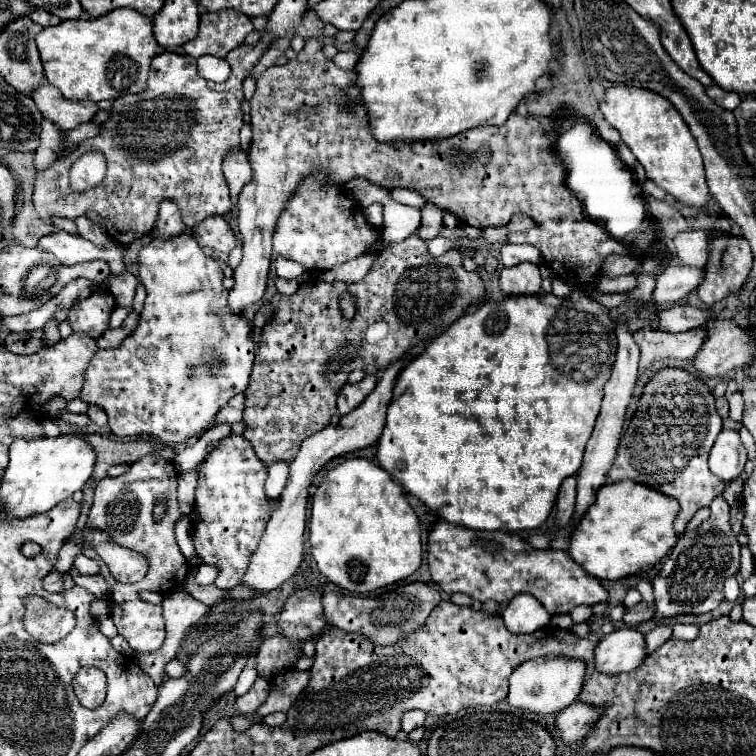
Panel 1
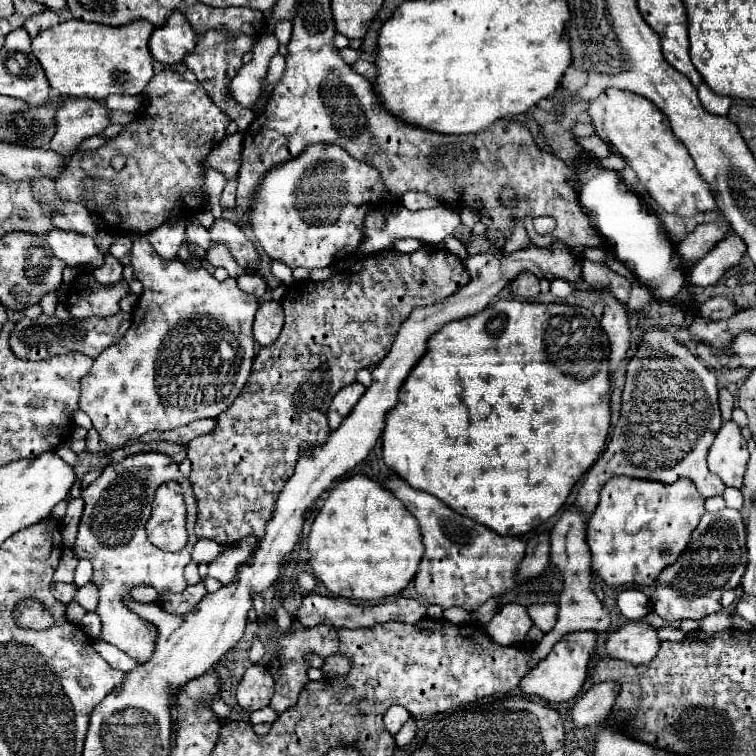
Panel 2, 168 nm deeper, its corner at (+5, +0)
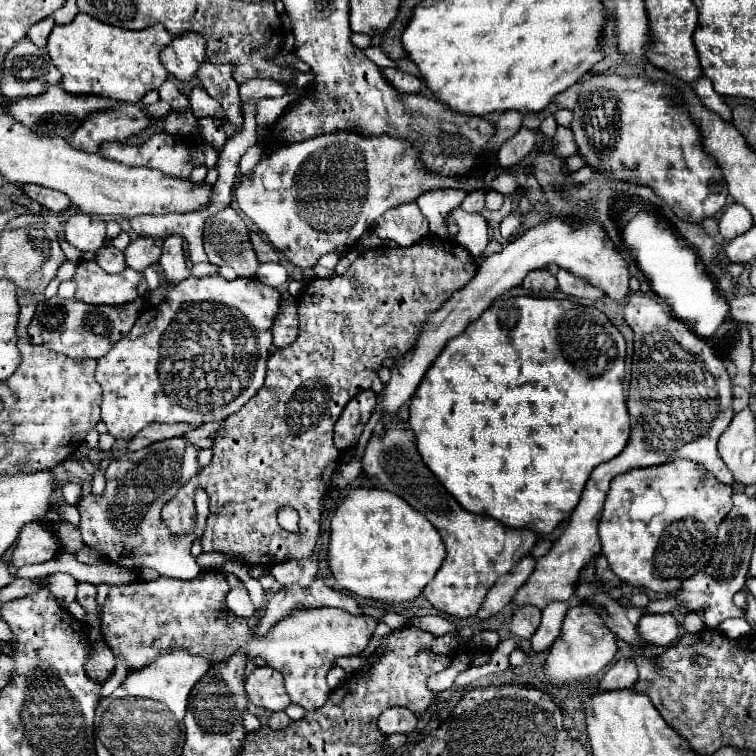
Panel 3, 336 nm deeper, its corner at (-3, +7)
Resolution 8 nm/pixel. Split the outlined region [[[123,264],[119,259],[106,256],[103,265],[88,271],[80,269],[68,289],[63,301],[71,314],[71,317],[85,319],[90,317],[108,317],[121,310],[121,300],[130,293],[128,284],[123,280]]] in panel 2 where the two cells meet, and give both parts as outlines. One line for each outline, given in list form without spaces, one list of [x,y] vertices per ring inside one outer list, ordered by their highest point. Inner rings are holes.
[[[106,256],[103,265],[92,269],[91,275],[102,285],[114,285],[123,282],[123,264],[119,259]]]
[[[80,269],[73,284],[66,289],[63,301],[71,317],[108,317],[120,312],[121,300],[129,293],[130,289],[125,281],[114,285],[102,285],[93,278],[90,271]]]

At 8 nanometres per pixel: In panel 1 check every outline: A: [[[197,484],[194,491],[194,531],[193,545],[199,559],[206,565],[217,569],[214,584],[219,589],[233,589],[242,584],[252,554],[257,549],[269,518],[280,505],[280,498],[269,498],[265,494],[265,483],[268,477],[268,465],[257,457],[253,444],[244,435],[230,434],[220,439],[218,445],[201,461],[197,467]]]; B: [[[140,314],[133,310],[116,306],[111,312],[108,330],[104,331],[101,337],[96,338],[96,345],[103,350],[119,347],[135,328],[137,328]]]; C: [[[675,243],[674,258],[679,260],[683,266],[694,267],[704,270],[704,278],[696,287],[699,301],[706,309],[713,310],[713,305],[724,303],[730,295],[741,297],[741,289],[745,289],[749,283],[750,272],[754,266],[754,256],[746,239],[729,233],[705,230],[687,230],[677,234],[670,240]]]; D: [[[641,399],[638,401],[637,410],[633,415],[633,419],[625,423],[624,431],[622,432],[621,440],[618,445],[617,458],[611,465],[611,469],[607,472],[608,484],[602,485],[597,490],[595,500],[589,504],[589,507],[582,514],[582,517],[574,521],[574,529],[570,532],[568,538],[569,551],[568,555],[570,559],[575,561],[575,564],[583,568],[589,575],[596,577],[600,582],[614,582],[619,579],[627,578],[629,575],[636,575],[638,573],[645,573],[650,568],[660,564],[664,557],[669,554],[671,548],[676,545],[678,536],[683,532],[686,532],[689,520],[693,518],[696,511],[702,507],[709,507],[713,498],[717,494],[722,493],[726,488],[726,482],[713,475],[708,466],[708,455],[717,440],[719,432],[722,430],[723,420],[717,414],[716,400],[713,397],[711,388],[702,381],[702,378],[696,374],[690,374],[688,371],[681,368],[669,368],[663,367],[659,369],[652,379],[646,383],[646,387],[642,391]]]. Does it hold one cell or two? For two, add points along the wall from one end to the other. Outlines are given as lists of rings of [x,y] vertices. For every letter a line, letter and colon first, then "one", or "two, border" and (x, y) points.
A: one
B: two, border (130, 310), (120, 325), (108, 328)
C: two, border (708, 232), (707, 260), (703, 267), (704, 269)
D: two, border (608, 482), (629, 478), (671, 496), (678, 506), (673, 528), (679, 534)

